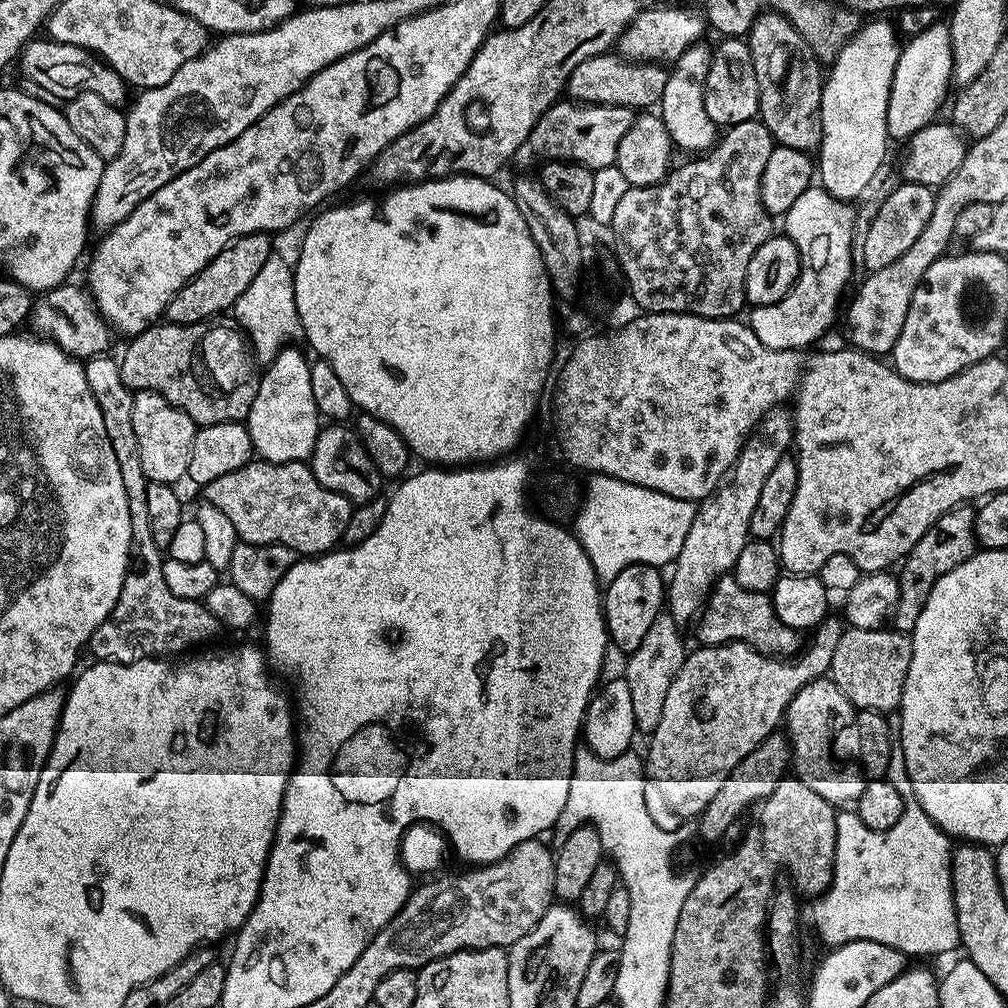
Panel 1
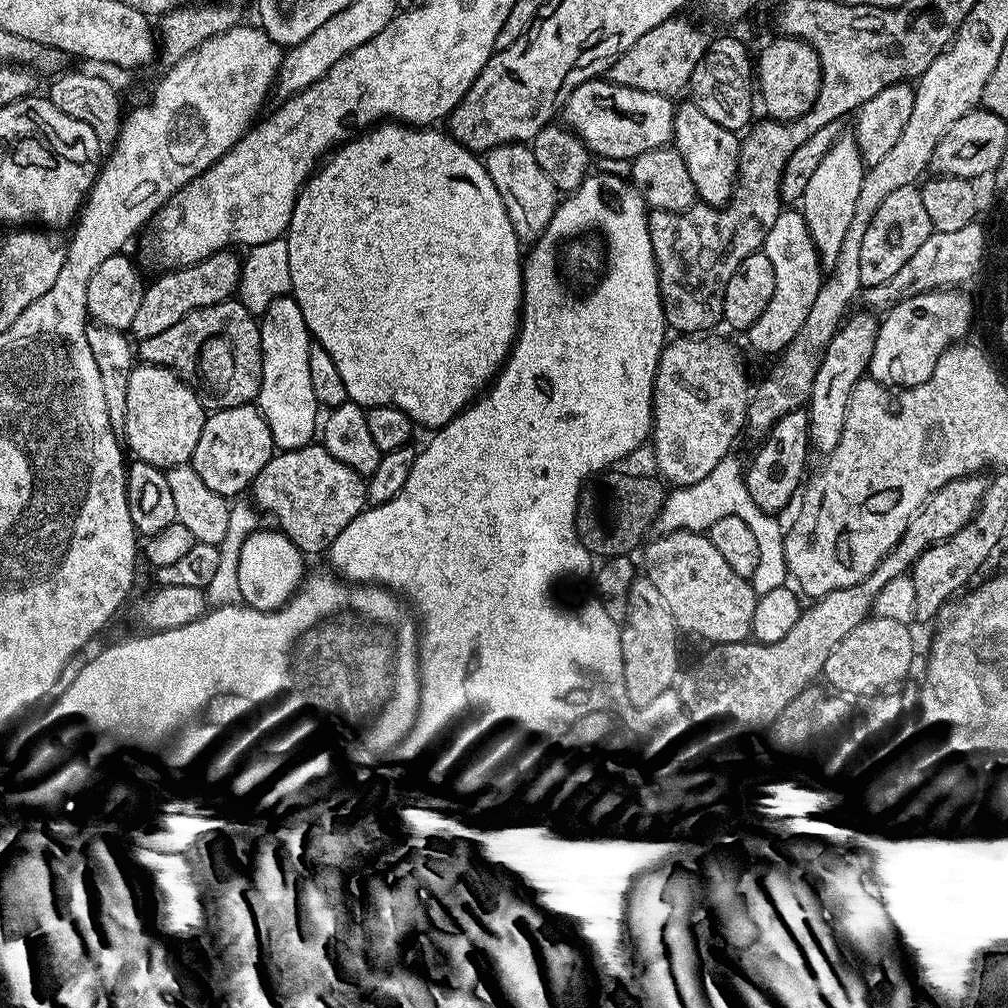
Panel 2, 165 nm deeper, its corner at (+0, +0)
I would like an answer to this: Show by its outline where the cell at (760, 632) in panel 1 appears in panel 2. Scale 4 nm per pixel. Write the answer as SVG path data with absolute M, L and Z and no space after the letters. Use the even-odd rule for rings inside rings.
M665 532L655 538L657 540L649 539L643 545L643 571L662 594L666 606L670 606L677 629L684 634L701 636L712 646L745 643L752 636L754 606L758 599L753 581L734 574L705 533Z

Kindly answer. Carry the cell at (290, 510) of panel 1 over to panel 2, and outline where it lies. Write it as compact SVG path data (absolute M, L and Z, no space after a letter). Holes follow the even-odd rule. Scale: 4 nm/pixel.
M304 442L289 448L292 448L289 452L277 451L270 458L270 462L262 466L250 489L251 499L261 513L272 515L280 523L279 531L288 536L299 551L305 554L327 553L336 543L338 534L342 534L342 530L346 530L346 526L350 526L350 522L354 522L354 518L358 518L358 514L365 511L368 504L368 485L365 477L350 470L346 462L338 462L338 458L334 458L334 454L330 454L330 450L326 450L323 443Z

